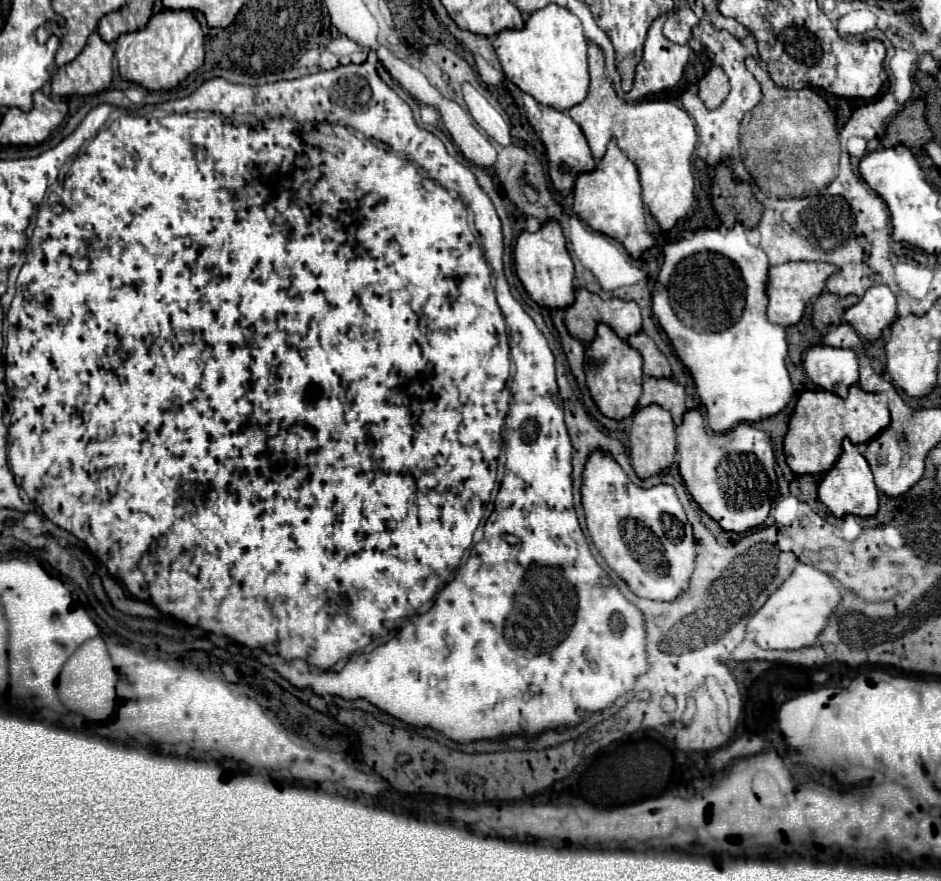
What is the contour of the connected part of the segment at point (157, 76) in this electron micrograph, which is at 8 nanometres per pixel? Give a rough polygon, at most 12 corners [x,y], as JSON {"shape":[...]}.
{"shape":[[190,10],[116,40],[122,80],[170,90],[204,62]]}

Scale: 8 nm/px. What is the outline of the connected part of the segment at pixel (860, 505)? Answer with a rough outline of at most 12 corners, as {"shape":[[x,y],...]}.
{"shape":[[844,440],[818,498],[838,518],[876,516],[864,454]]}

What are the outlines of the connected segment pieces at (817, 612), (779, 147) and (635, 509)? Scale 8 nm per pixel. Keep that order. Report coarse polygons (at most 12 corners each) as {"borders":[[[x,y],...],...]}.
{"borders":[[[814,566],[750,618],[760,648],[818,642],[840,606],[838,582]],[[762,88],[740,154],[772,198],[820,194],[838,176],[834,112],[810,88]],[[592,452],[582,504],[606,564],[672,602],[696,568],[668,484],[642,490]]]}

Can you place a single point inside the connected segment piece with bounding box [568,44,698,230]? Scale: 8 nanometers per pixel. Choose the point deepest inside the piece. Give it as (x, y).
(659, 137)

